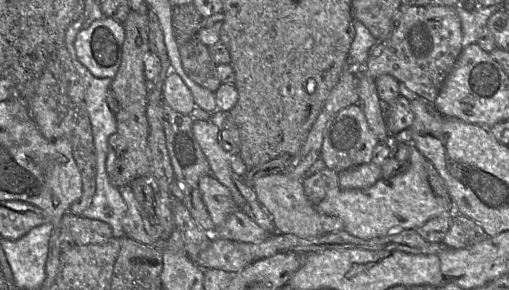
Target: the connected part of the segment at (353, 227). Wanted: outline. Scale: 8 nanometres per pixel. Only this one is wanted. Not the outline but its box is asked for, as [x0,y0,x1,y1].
[315,147,454,239]

